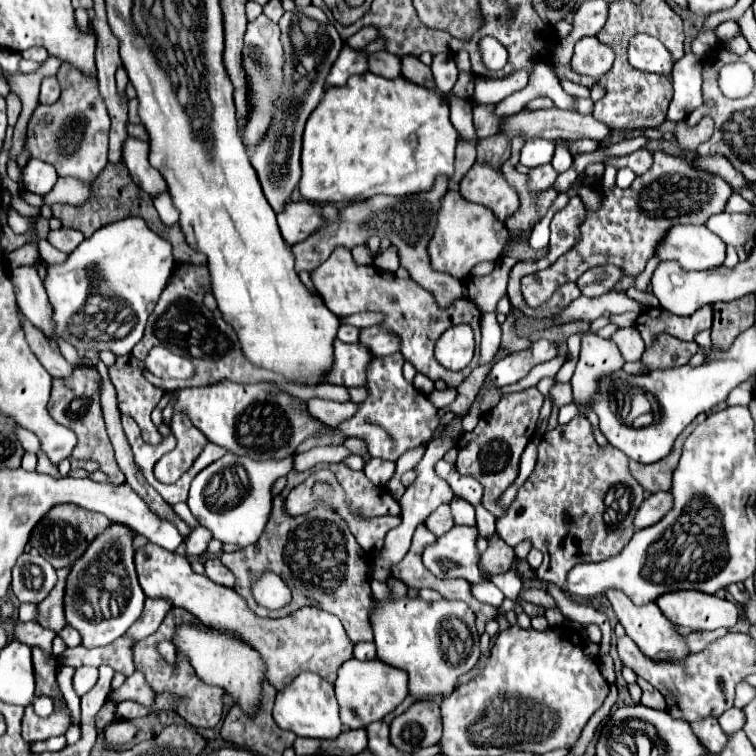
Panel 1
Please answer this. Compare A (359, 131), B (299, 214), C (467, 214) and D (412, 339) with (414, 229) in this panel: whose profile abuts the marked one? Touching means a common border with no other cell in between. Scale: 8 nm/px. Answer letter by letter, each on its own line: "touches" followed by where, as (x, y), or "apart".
A: touches (403, 195)
B: touches (309, 235)
C: touches (430, 240)
D: touches (432, 296)

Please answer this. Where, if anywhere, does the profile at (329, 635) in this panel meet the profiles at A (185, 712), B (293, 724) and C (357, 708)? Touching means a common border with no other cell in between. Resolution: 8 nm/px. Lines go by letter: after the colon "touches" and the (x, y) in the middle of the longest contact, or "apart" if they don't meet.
A: touches (190, 613)
B: touches (310, 671)
C: touches (340, 667)

